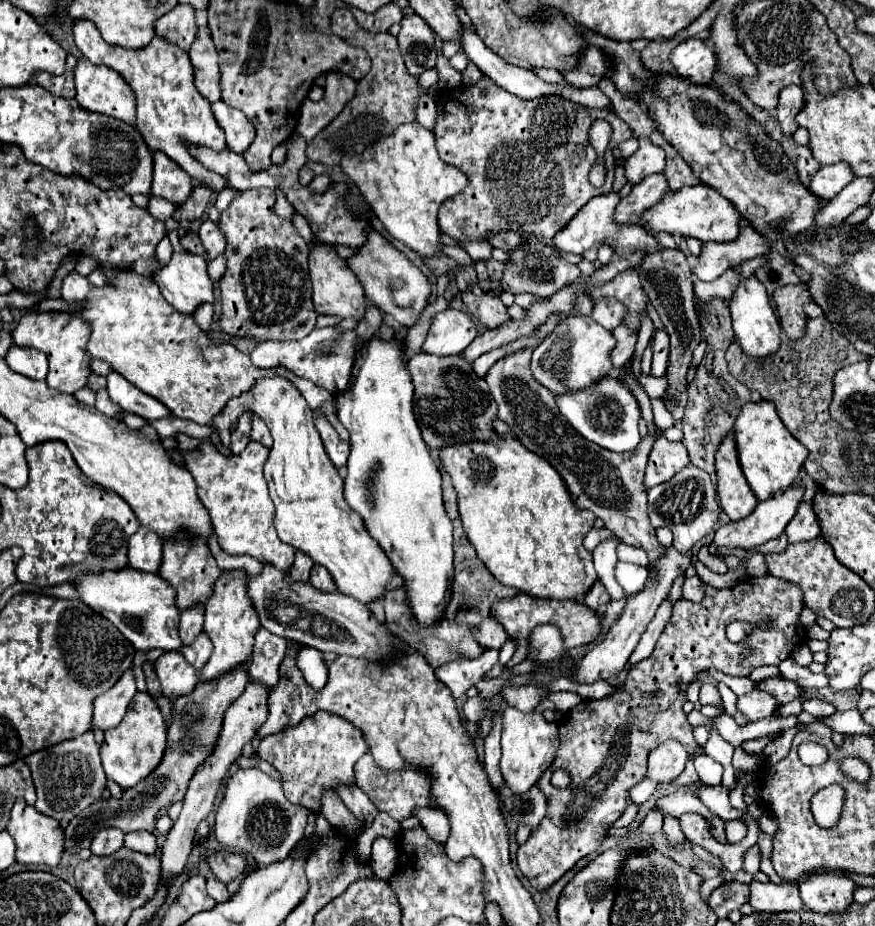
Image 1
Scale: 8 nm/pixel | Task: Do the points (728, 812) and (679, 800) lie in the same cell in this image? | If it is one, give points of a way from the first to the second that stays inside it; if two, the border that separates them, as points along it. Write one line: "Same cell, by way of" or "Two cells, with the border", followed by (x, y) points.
Two cells, with the border (696, 787), (696, 792), (702, 803), (716, 813), (721, 820)

